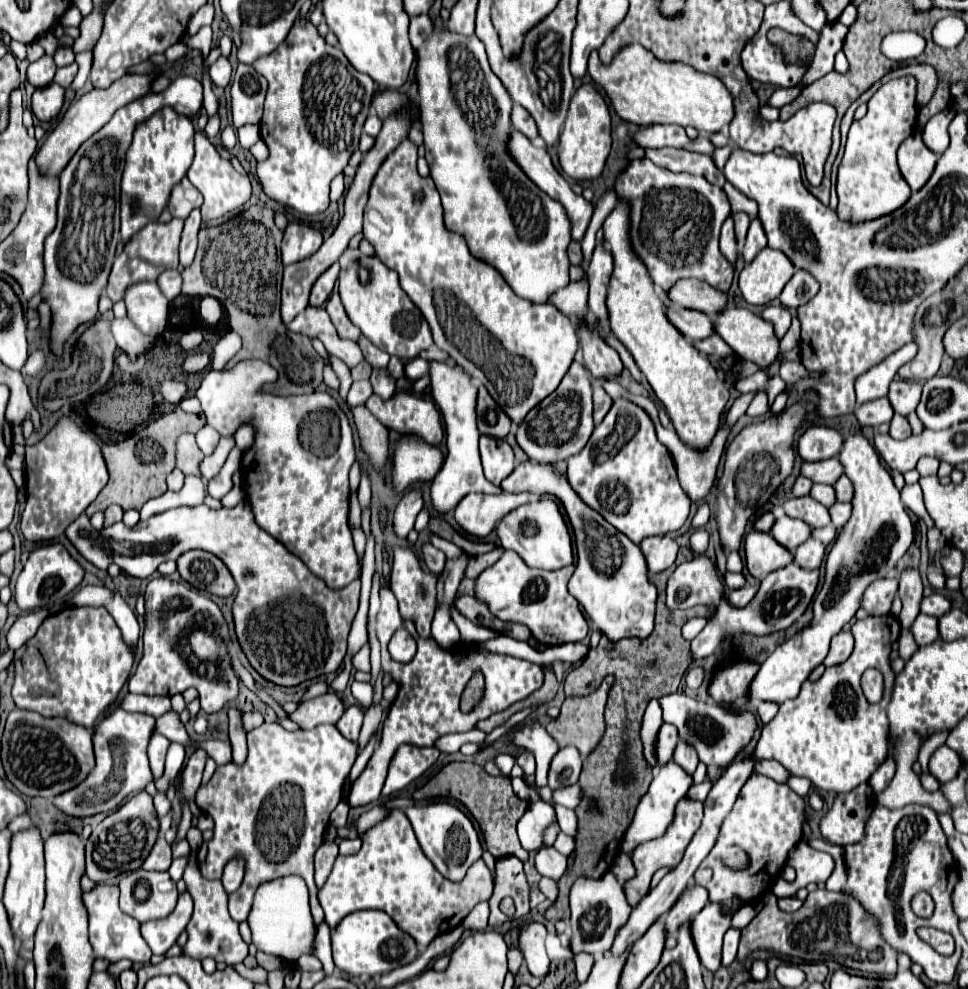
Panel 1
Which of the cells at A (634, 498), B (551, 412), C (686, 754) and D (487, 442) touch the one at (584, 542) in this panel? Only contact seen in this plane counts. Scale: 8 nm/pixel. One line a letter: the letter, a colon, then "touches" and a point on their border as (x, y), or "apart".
A: touches (599, 513)
B: touches (540, 462)
C: apart
D: touches (507, 475)

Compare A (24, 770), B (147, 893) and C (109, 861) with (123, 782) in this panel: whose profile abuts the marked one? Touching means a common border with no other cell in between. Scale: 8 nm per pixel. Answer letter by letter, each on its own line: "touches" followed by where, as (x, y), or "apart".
A: touches (88, 774)
B: apart
C: touches (124, 800)

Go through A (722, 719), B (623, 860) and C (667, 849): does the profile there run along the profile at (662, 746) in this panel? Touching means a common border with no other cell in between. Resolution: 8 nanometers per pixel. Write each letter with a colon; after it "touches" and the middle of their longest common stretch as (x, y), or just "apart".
A: touches (670, 723)
B: apart
C: apart

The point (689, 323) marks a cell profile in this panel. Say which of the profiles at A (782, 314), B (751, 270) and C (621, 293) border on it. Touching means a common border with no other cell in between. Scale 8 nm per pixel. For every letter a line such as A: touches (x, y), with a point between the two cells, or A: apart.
A: apart
B: apart
C: touches (677, 328)

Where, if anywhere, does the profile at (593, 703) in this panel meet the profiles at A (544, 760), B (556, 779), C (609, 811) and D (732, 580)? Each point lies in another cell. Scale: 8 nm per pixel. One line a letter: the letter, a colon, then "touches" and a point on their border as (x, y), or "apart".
A: touches (552, 737)
B: touches (575, 748)
C: touches (597, 687)
D: apart

